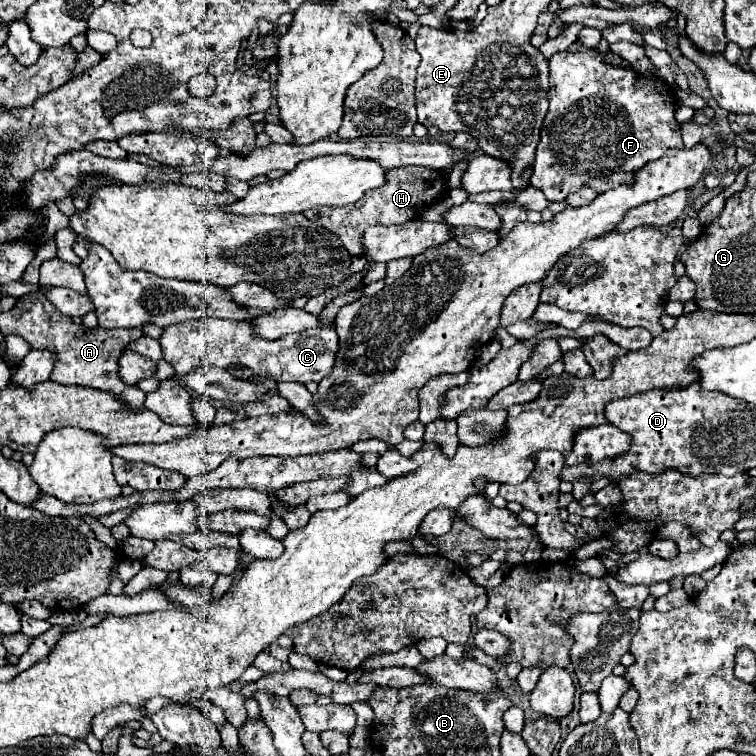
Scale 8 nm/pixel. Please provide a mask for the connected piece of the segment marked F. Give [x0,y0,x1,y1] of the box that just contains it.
[530,42,682,202]

